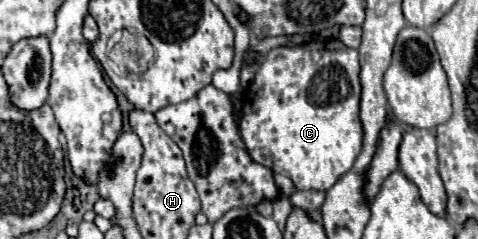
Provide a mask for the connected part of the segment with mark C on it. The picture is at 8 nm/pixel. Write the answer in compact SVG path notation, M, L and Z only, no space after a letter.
M330 39L324 43L310 41L298 47L272 49L242 97L238 123L250 157L256 163L272 169L274 173L290 177L298 191L328 191L336 183L336 179L352 167L362 149L362 123L358 117L358 71L358 51L342 45L338 39Z

